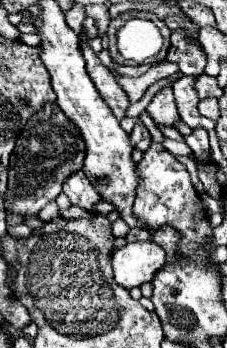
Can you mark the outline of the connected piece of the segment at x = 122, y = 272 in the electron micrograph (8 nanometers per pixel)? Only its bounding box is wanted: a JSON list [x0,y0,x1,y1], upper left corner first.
[112,241,166,289]

